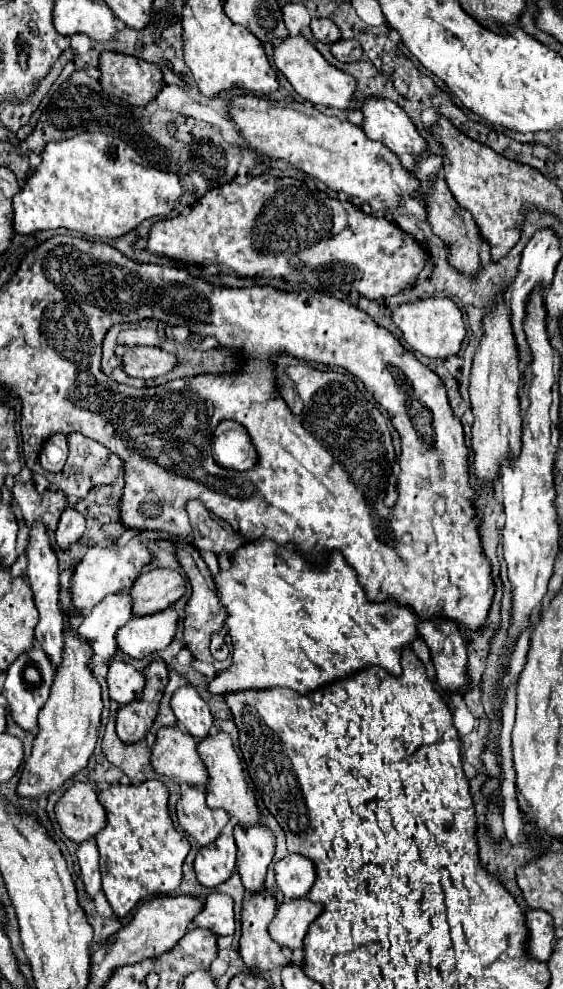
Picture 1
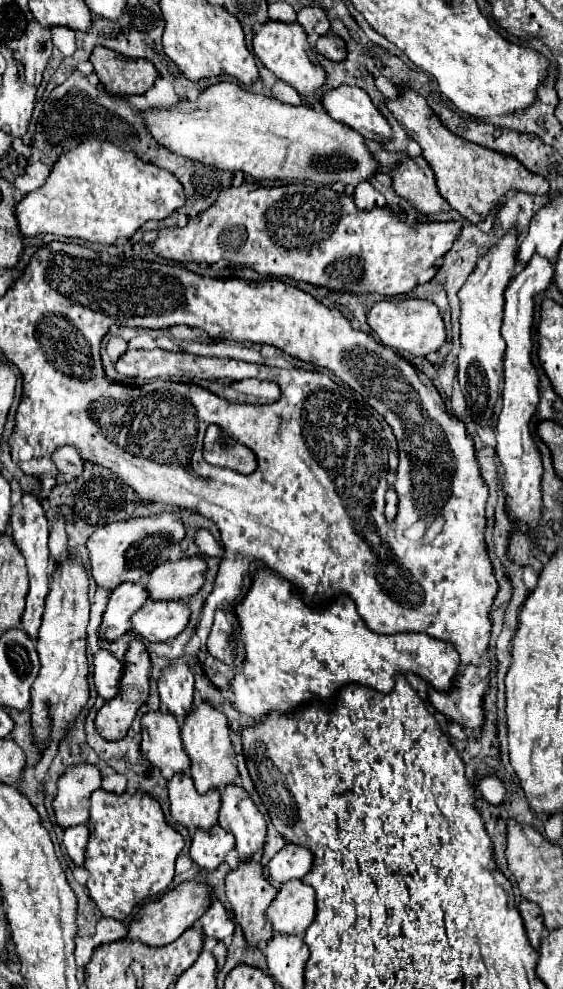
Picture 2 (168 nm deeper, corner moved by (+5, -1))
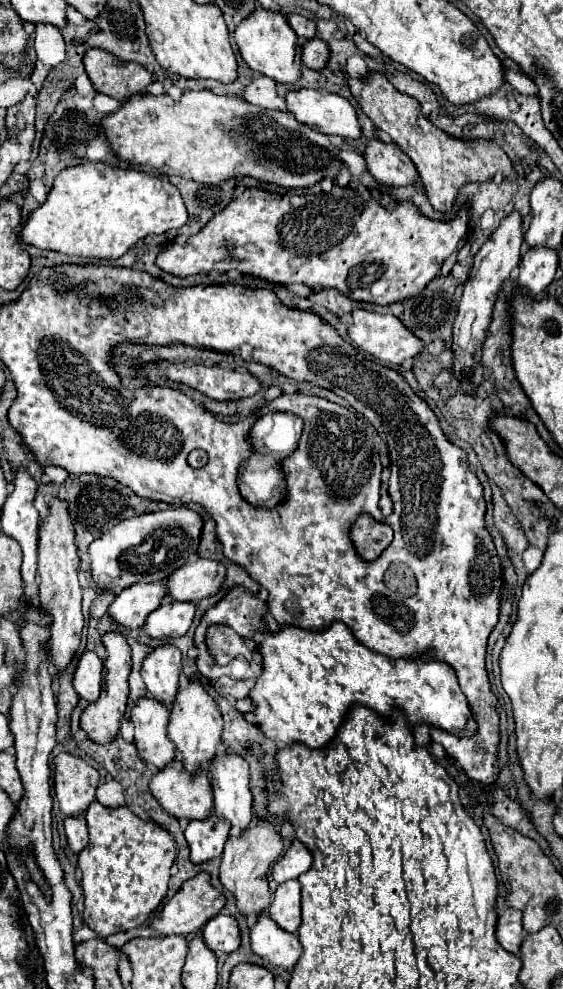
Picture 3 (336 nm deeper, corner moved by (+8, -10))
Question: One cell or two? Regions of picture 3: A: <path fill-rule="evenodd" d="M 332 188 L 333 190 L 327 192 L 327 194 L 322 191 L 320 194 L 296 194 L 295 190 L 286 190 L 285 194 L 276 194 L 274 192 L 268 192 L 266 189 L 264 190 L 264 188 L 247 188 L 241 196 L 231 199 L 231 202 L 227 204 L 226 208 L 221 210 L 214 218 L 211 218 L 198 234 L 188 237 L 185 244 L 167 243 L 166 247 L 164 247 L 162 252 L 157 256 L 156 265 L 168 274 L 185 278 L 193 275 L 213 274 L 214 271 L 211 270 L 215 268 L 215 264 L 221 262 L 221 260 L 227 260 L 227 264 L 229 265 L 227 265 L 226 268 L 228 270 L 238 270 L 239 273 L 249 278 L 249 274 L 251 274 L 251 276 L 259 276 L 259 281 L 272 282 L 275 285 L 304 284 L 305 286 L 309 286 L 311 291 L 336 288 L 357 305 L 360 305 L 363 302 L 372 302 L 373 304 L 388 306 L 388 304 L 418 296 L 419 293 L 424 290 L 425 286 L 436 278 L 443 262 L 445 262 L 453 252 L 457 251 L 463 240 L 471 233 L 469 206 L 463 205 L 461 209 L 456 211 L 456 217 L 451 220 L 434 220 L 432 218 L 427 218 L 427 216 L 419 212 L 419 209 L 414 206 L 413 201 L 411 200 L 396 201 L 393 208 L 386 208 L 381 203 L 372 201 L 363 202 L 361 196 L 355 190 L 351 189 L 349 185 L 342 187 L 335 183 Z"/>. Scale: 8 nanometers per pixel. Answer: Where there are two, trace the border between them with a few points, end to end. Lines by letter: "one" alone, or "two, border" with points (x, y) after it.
A: one

